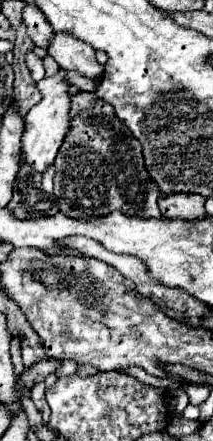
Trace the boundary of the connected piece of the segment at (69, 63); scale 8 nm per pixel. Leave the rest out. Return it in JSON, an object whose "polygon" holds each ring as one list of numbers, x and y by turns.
{"polygon":[[56,32,54,40,50,42,48,54,66,72,78,72,90,80,102,80,104,78,104,66,94,60,96,50,90,48,82,40,74,40,72,36]]}

